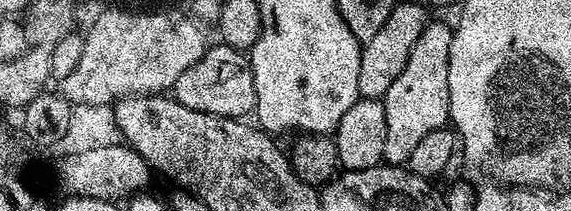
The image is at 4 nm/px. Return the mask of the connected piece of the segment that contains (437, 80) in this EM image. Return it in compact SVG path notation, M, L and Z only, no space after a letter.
M427 21L424 32L404 64L404 72L396 76L392 88L388 88L382 102L384 116L388 120L388 136L384 140L384 162L388 166L409 163L416 144L428 136L428 132L443 129L450 122L448 100L448 54L452 48L453 29L442 22Z

